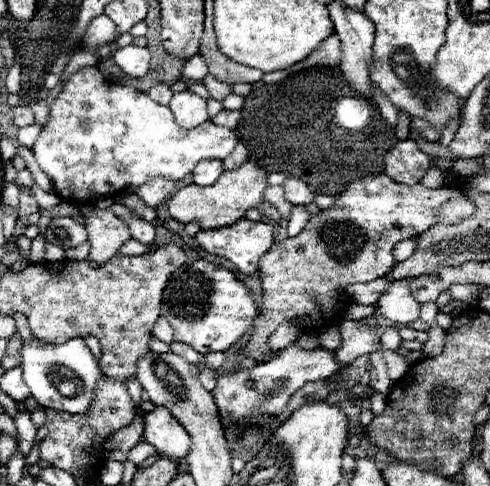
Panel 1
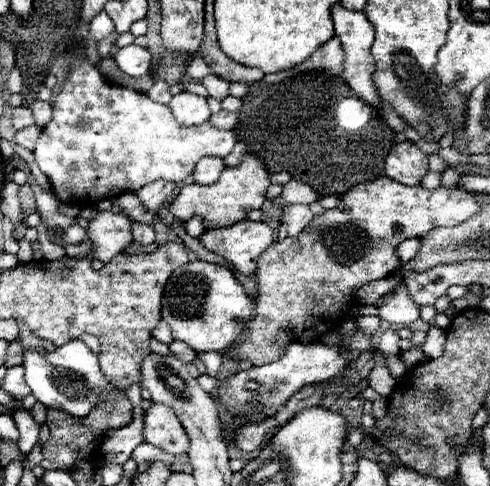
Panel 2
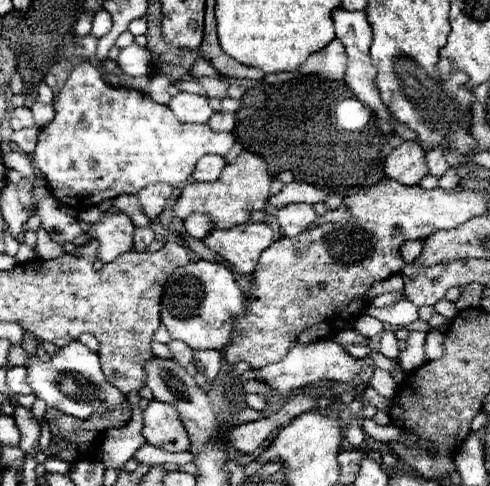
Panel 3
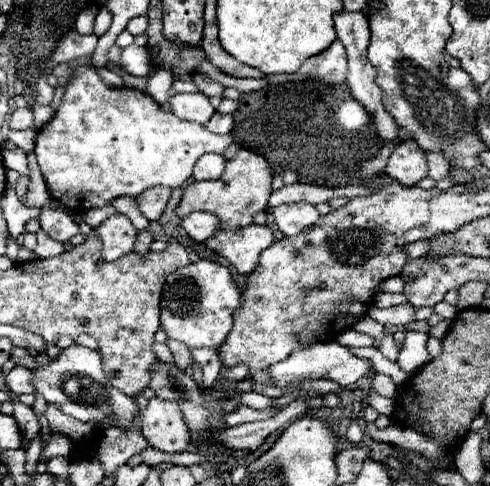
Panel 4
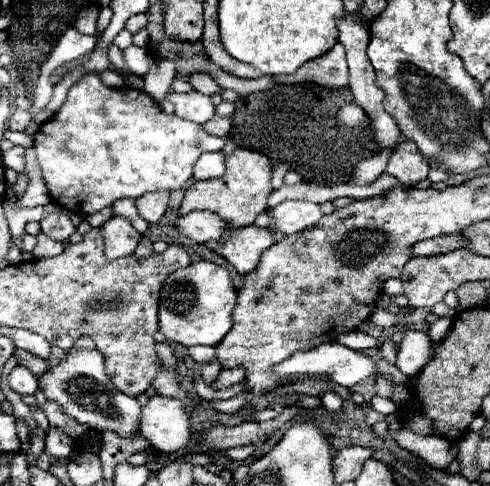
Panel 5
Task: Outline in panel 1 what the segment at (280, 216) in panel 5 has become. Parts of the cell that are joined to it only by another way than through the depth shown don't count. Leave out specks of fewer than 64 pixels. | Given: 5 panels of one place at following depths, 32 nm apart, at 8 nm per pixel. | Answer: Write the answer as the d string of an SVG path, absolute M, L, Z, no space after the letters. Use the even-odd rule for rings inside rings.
M292 206L290 210L290 218L288 218L288 224L286 224L286 230L288 230L288 236L296 236L300 234L300 230L306 226L306 222L312 218L312 214L304 208L304 206Z

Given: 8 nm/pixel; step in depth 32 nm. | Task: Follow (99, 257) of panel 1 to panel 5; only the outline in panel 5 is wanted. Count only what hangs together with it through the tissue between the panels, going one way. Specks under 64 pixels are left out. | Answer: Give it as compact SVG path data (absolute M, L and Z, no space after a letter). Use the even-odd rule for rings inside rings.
M116 216L102 224L102 234L104 234L104 242L106 242L104 254L110 260L134 254L136 244L142 240L142 234L136 232L128 220L116 218Z

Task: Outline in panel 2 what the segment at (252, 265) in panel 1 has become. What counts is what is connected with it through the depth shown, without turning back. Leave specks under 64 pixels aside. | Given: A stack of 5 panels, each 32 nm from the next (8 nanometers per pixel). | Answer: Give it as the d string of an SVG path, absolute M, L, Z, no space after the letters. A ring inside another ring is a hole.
M244 220L228 228L206 230L200 242L224 256L240 274L254 274L258 256L274 242L274 230L264 222Z

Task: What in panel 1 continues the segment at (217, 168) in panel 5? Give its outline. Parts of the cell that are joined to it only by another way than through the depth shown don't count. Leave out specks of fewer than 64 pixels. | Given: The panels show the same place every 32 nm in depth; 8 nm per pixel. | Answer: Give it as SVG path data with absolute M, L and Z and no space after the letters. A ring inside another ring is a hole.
M200 160L200 164L196 166L192 178L194 184L198 186L210 186L212 182L216 182L216 178L222 174L224 166L222 160Z

